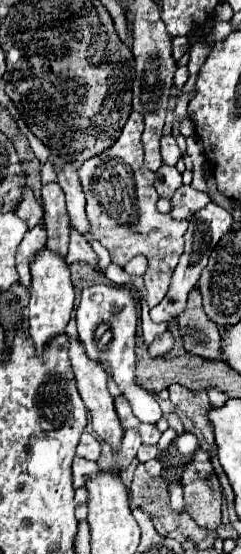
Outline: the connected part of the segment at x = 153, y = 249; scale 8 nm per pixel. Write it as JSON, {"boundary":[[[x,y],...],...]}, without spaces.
{"boundary":[[[131,111],[119,139],[103,153],[89,157],[79,169],[79,179],[87,199],[91,237],[109,249],[111,261],[119,267],[123,267],[137,253],[147,257],[149,269],[143,275],[145,301],[149,307],[155,307],[165,297],[177,259],[183,253],[183,233],[187,229],[187,221],[177,221],[155,209],[157,191],[153,187],[153,173],[143,165],[143,127],[143,115]]]}

